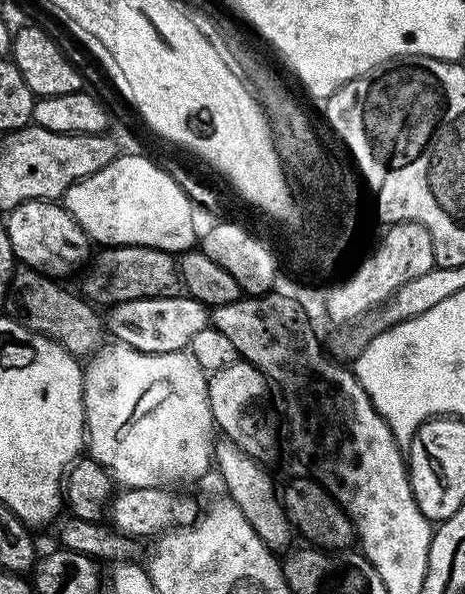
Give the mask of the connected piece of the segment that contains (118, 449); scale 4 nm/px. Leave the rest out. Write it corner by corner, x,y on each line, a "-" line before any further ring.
106,344
101,347
101,350
90,361
92,362
85,363
82,376
88,454
89,457
95,458
110,473
110,477
114,479
119,487
140,489
148,488
149,486
161,487
163,484
172,484
168,482
194,482
197,478
204,477
209,470
211,473
212,438
206,435
206,418
208,422
212,414
212,406
206,403
208,378
189,352
181,350
180,352
168,352
167,354
141,354
121,344

